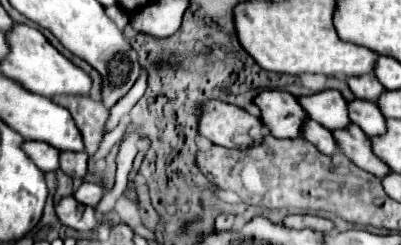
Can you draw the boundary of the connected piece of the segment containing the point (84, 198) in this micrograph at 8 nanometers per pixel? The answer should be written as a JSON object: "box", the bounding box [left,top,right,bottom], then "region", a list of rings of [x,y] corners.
{"box":[74,182,106,206],"region":[[[84,182],[84,184],[78,188],[78,192],[74,194],[74,198],[76,198],[80,204],[96,206],[96,204],[102,200],[104,194],[106,194],[106,190],[104,190],[102,186],[92,184],[92,182]]]}

